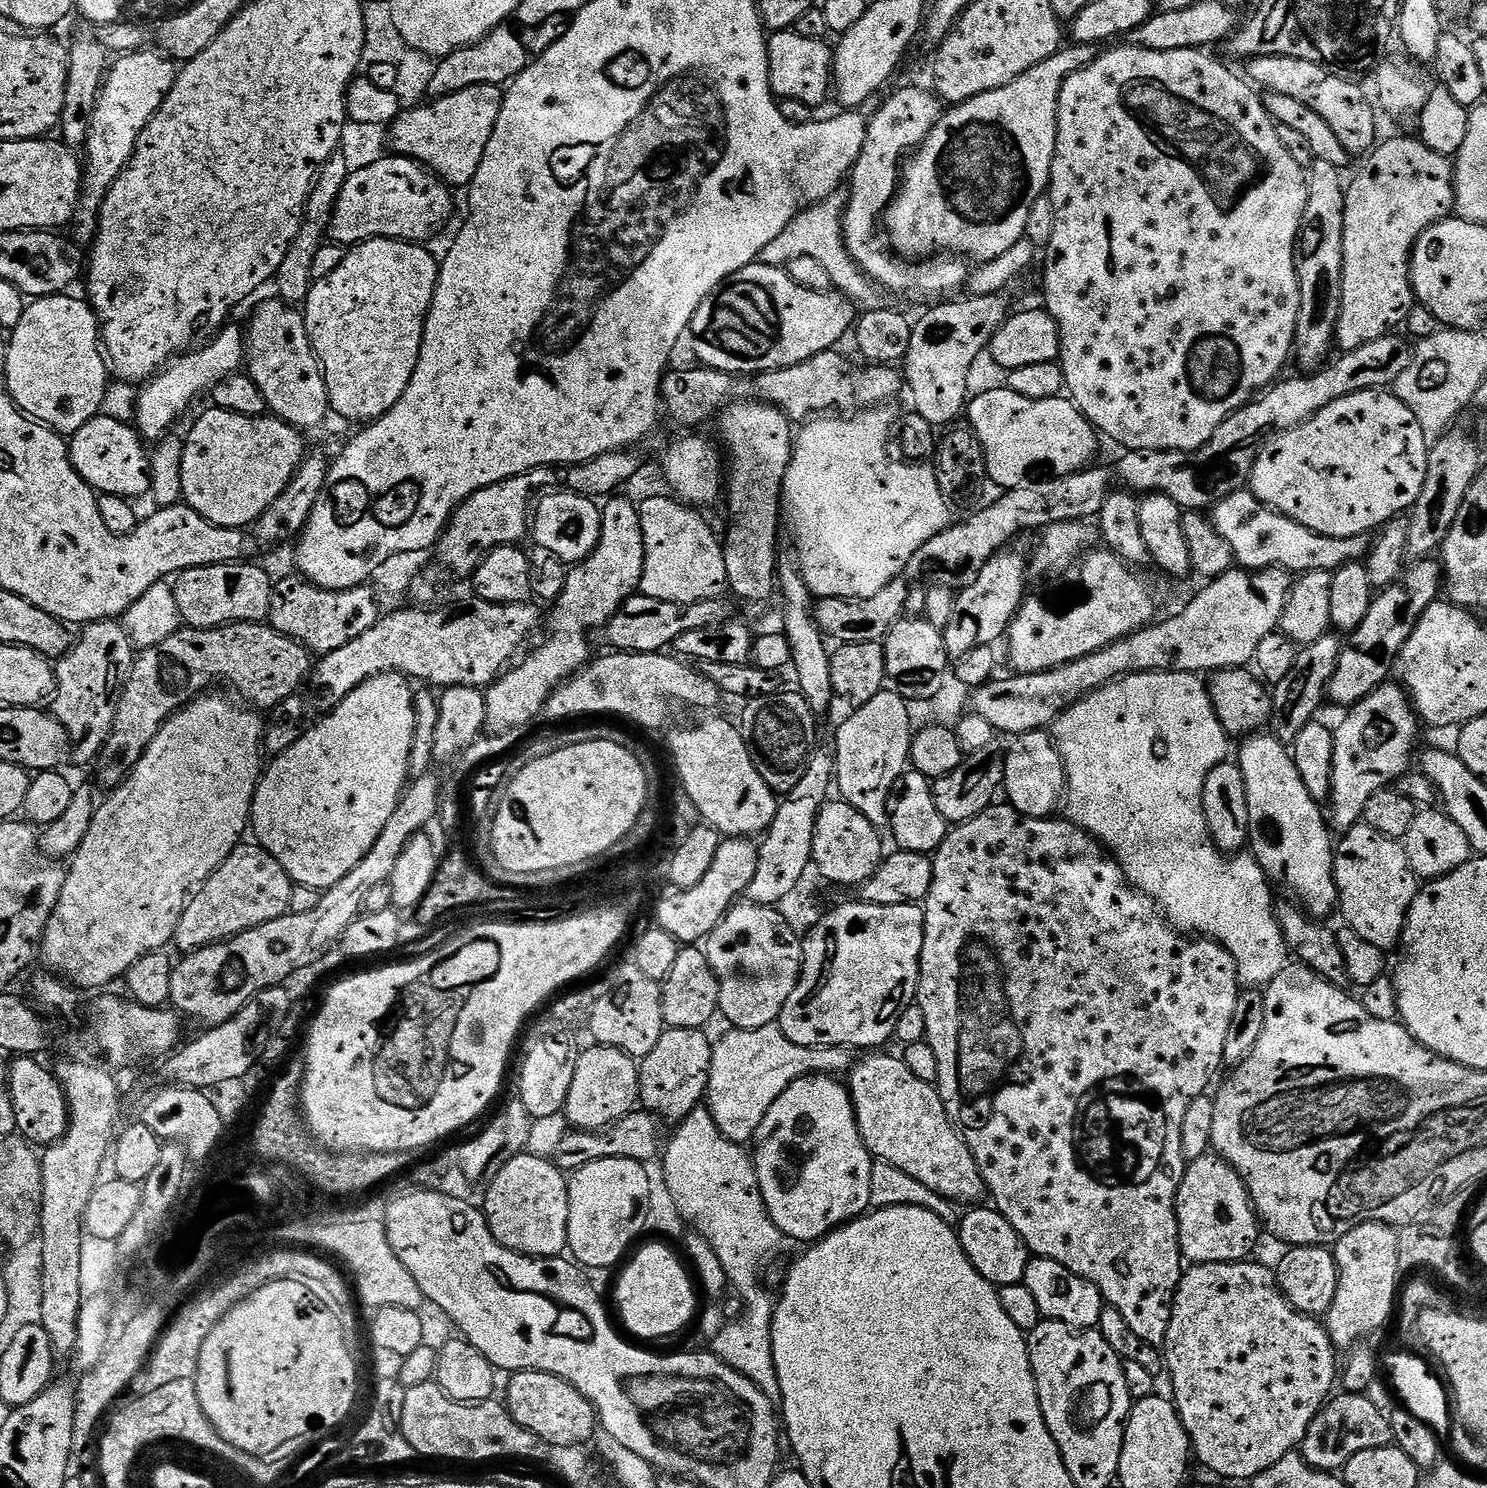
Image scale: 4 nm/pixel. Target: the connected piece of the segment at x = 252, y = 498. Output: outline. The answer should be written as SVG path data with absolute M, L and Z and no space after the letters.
M212 406L209 409L209 412L204 412L197 418L196 425L189 430L184 440L182 500L212 524L244 530L247 529L247 524L248 527L255 525L258 517L276 501L278 494L286 490L286 486L304 463L305 433L271 414L243 416L237 412L227 412L225 408Z

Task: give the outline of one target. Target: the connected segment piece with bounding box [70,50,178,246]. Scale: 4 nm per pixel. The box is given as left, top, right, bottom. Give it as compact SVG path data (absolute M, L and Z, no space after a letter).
M141 50L121 55L117 59L120 61L113 68L109 67L107 69L104 84L100 87L100 97L94 106L94 114L90 118L90 130L86 134L86 142L82 149L82 164L86 171L80 186L80 197L70 221L73 240L71 240L71 243L73 245L76 243L88 246L96 239L96 231L100 225L100 211L110 186L116 181L118 174L122 174L122 170L130 162L130 158L136 152L138 138L142 134L142 130L146 130L146 126L152 121L154 114L160 109L162 102L170 94L170 90L176 81L178 75L177 65L159 51L148 51Z

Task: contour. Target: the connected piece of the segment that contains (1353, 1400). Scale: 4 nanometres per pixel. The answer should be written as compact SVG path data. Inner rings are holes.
M1339 1393L1315 1416L1306 1432L1300 1452L1313 1468L1339 1471L1359 1450L1389 1447L1393 1443L1392 1427L1363 1393Z

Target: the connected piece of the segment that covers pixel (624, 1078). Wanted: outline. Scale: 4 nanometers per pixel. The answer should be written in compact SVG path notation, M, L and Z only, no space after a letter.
M592 1046L589 1052L581 1051L576 1057L574 1082L570 1082L570 1094L566 1098L563 1119L568 1119L576 1130L604 1130L637 1107L640 1098L640 1070L637 1061L617 1048Z

